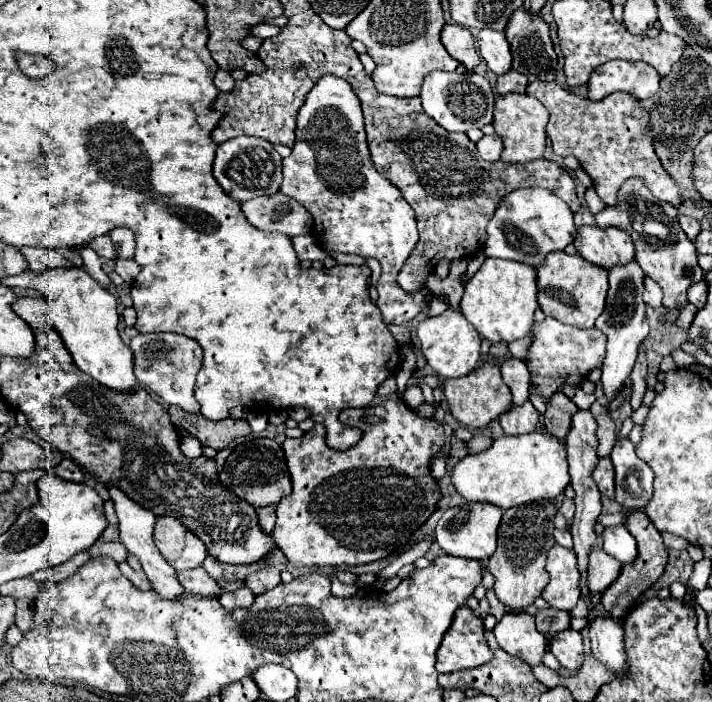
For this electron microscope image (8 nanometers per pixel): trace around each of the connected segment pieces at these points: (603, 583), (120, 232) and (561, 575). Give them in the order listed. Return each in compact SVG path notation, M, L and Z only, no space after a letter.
M596 547L592 555L588 555L588 589L592 593L602 593L616 581L616 577L620 575L620 567L622 563L616 563L616 559L612 559L604 549Z
M124 227L114 229L110 233L110 237L112 237L112 243L116 247L116 257L120 257L120 259L134 257L134 235L130 229L124 229Z
M554 545L548 551L546 571L550 573L550 583L542 591L542 599L552 609L562 609L562 611L574 609L580 599L576 553L572 549Z

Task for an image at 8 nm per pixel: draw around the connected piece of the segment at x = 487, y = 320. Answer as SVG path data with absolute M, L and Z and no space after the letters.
M486 259L476 275L464 285L464 295L460 301L462 315L474 325L480 337L498 343L512 343L526 337L534 325L536 301L536 271L524 263L512 263L504 259Z

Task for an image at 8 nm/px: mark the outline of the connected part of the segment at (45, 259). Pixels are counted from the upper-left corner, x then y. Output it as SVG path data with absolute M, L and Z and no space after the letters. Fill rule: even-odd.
M20 247L20 253L26 257L30 269L36 273L42 273L54 265L58 265L58 267L72 265L60 253L56 253L54 249L46 249L46 247Z

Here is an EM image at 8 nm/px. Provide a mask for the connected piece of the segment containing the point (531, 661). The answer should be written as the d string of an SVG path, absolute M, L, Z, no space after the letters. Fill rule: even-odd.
M506 613L494 627L496 641L504 651L524 659L528 665L538 665L546 651L544 637L536 631L534 617L520 613Z

